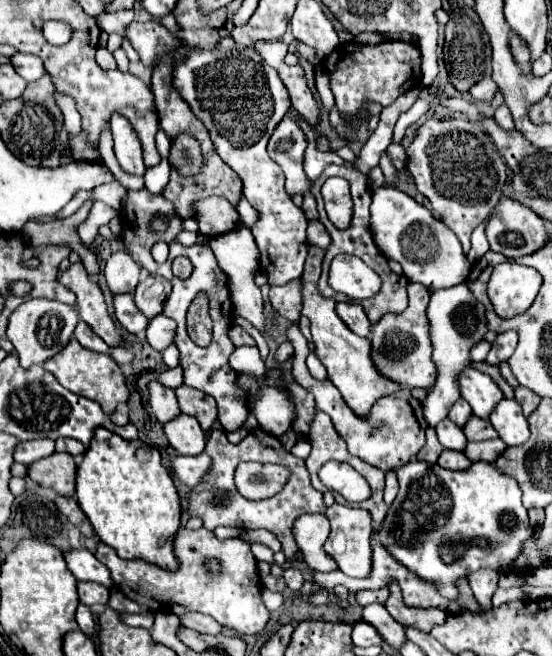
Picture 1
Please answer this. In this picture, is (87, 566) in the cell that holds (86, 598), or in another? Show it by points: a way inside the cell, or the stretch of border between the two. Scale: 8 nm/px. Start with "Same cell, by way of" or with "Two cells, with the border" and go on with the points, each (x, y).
Two cells, with the border (77, 581), (97, 582), (98, 584), (107, 586), (109, 589), (111, 589)

